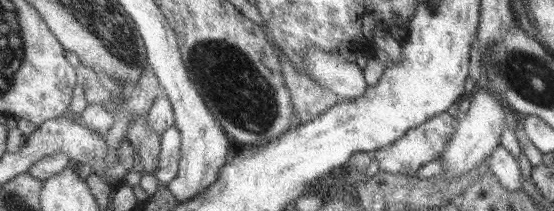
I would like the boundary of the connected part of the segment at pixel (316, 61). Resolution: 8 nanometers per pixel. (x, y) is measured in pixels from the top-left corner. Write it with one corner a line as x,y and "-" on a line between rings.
311,47
304,54
304,63
308,75
321,88
328,88
341,99
357,98
367,90
363,69
357,63
347,61
337,50
325,52

